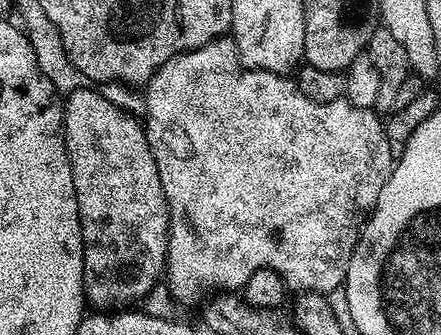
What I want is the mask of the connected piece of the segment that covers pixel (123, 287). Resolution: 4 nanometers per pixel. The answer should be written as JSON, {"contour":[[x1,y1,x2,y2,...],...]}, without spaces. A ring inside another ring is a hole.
{"contour":[[92,87,77,89,77,91,66,95,63,100,63,111,65,114,65,145,69,151,71,162,71,174,75,182,75,194,79,206,79,218,81,219,81,237,83,238,83,258,85,259,85,299,90,305,93,304,97,310,117,310,122,306,133,306,136,300,141,300,157,284,157,279,162,279,167,268,167,257,169,255,169,238,171,235,171,213,169,211,169,199,159,178,159,170,155,166,155,158,149,149,149,143,145,137,145,129,133,116,128,116,121,108,116,108,105,96,92,92]]}

